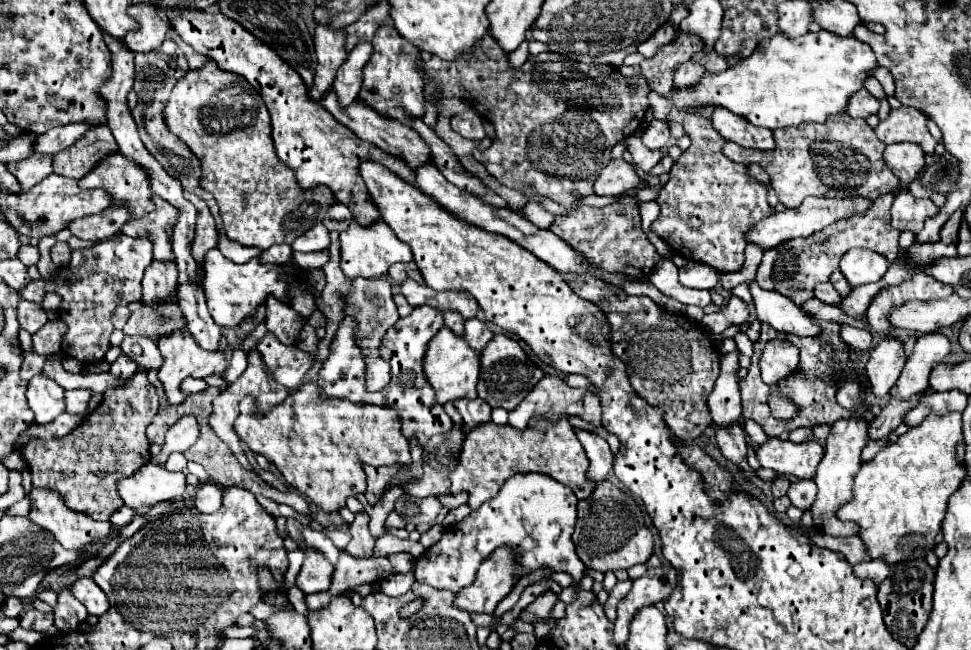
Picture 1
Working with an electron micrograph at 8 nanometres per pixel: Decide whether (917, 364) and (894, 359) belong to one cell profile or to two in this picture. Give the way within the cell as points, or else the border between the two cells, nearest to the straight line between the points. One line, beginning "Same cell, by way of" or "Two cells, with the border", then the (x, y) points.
Two cells, with the border (888, 395), (891, 388), (899, 380), (900, 373), (903, 372), (907, 359)

